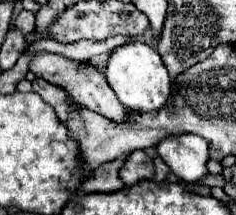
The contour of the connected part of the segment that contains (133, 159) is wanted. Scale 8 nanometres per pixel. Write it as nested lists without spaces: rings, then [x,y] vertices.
[[[132,151],[120,169],[120,177],[124,185],[134,185],[142,179],[152,179],[154,165],[152,161],[148,161],[148,155],[144,151]]]

